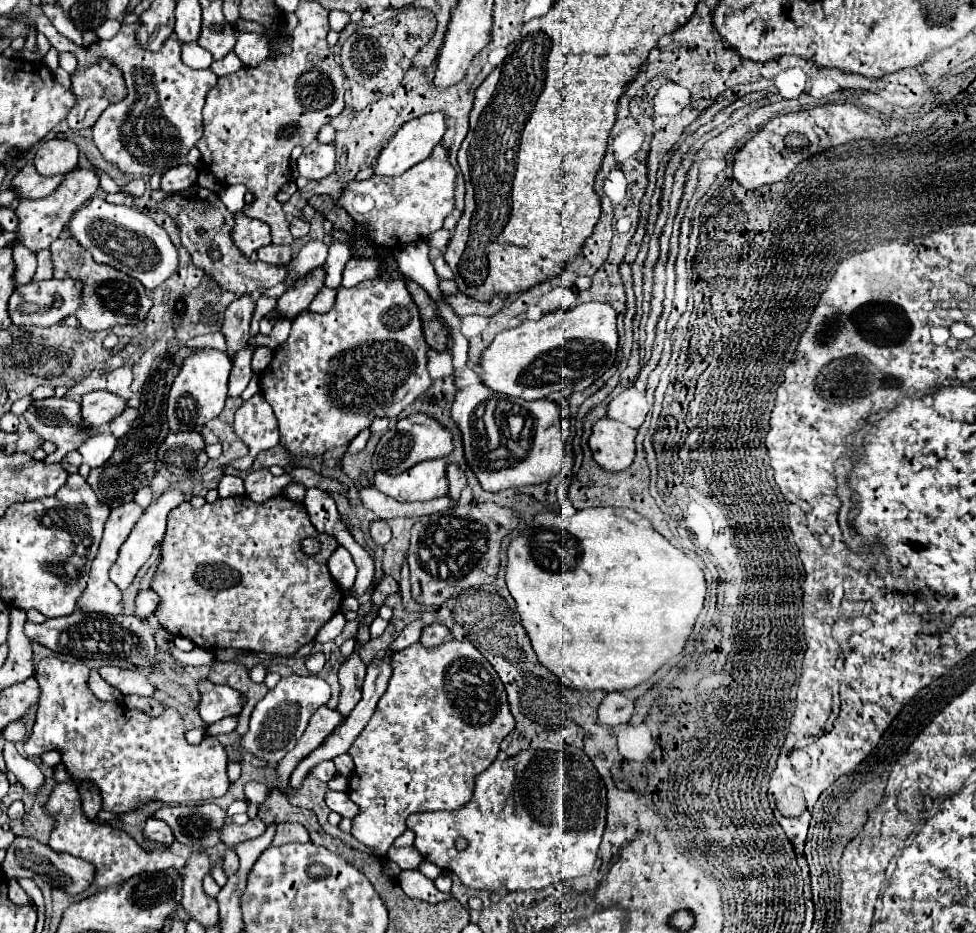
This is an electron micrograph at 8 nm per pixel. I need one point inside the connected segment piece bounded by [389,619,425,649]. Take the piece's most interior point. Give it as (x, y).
(412, 633)

